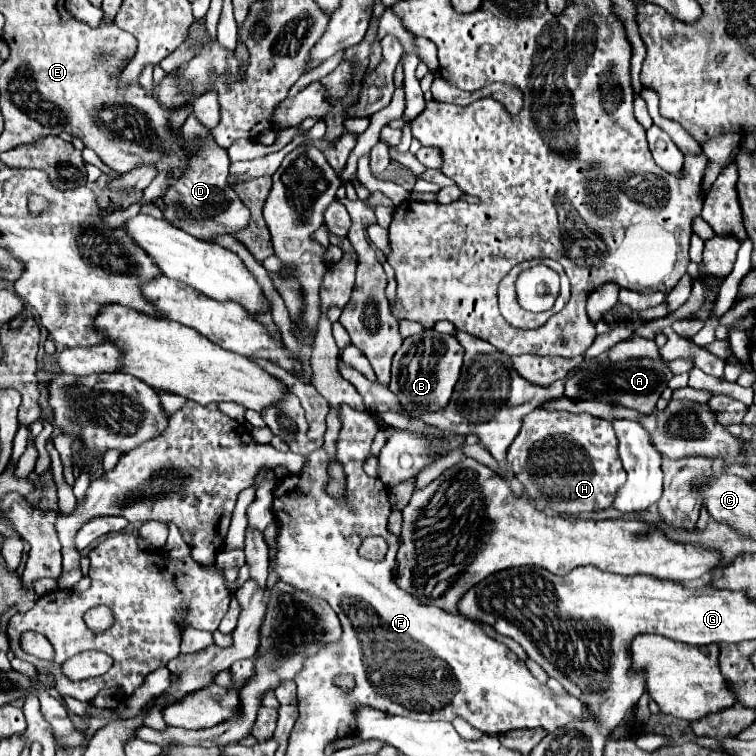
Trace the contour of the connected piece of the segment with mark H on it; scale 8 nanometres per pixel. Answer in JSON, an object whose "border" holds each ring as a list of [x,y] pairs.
{"border":[[[535,409],[523,421],[523,427],[515,441],[507,449],[507,459],[511,459],[511,469],[515,477],[529,491],[529,497],[537,505],[549,503],[547,509],[559,513],[595,513],[611,507],[617,489],[625,483],[625,469],[617,451],[617,437],[613,425],[605,419],[593,417],[589,413],[573,415],[567,411],[547,411]]]}

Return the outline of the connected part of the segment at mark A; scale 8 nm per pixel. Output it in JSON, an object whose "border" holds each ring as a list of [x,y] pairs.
{"border":[[[585,359],[581,363],[581,367],[569,379],[565,379],[563,397],[569,397],[573,401],[589,399],[589,401],[617,403],[623,407],[633,407],[643,413],[651,413],[671,377],[673,377],[673,373],[663,360],[629,359],[629,361],[623,361],[617,365],[611,361]]]}

